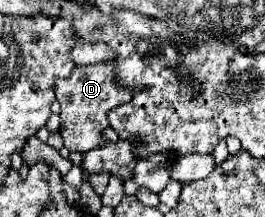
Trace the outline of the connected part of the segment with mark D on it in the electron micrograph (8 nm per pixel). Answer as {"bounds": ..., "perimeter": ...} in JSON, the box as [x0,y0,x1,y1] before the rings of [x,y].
{"bounds":[55,61,131,153],"perimeter":[[[111,61],[95,63],[95,65],[75,65],[69,77],[55,79],[55,95],[57,95],[57,101],[61,103],[59,133],[63,137],[63,143],[69,151],[79,151],[79,153],[101,147],[103,145],[101,131],[109,125],[107,113],[131,101],[131,91],[115,83]]]}

